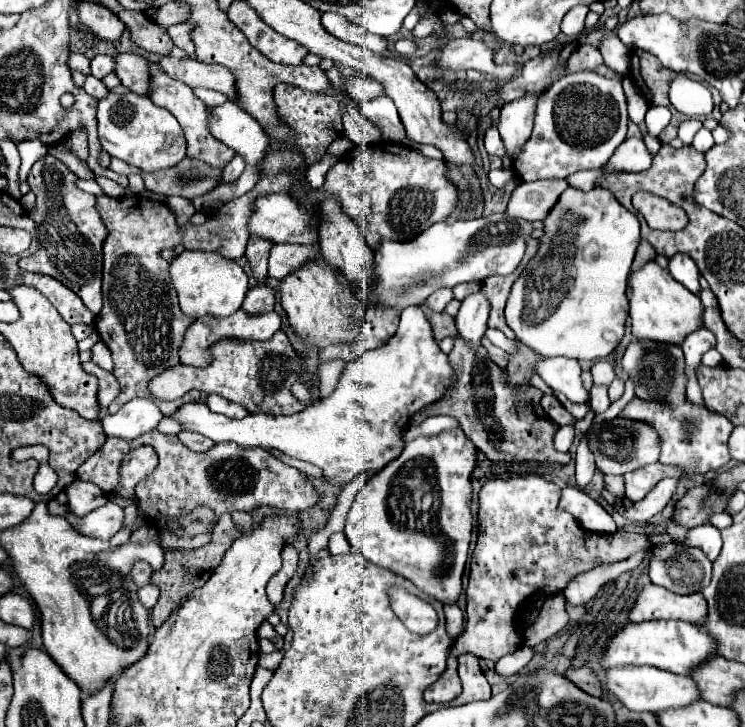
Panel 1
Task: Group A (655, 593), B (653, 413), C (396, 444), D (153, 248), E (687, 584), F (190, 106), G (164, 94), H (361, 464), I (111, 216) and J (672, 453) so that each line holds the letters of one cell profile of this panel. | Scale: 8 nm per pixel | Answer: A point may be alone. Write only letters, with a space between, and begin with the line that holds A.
A
B J
C H
D I
E
F G

